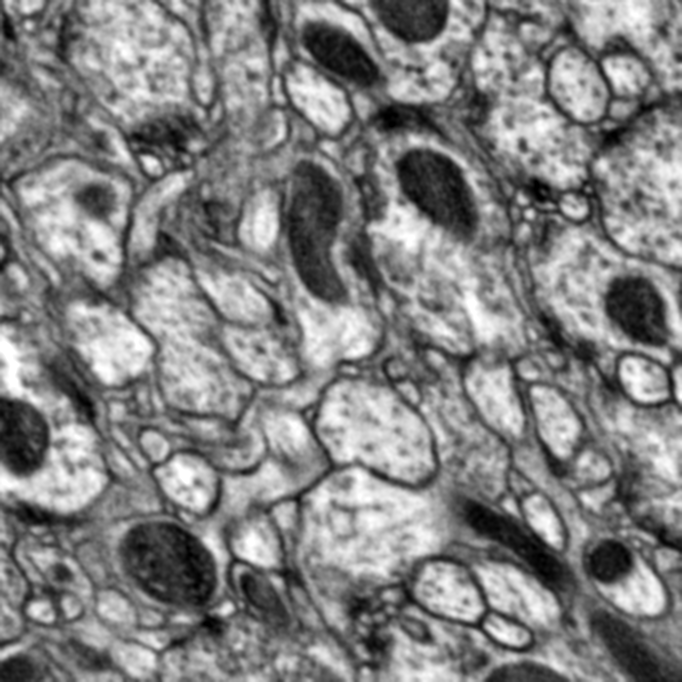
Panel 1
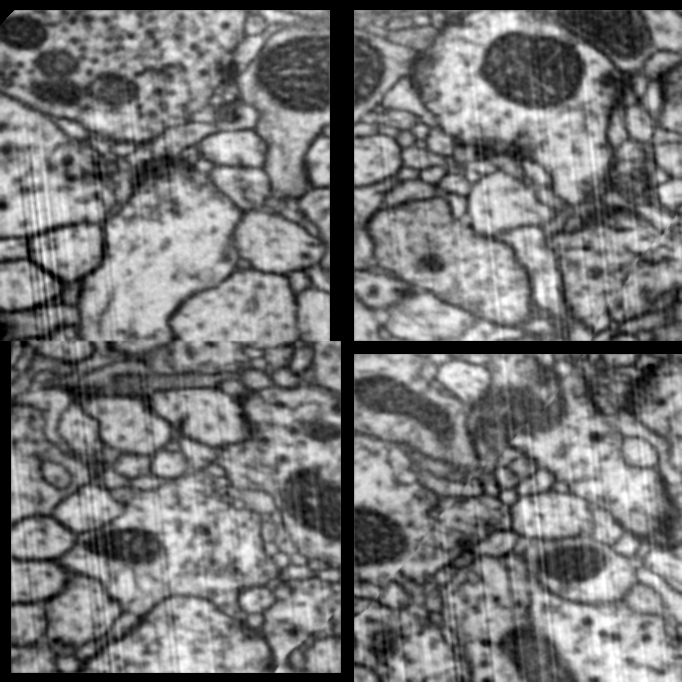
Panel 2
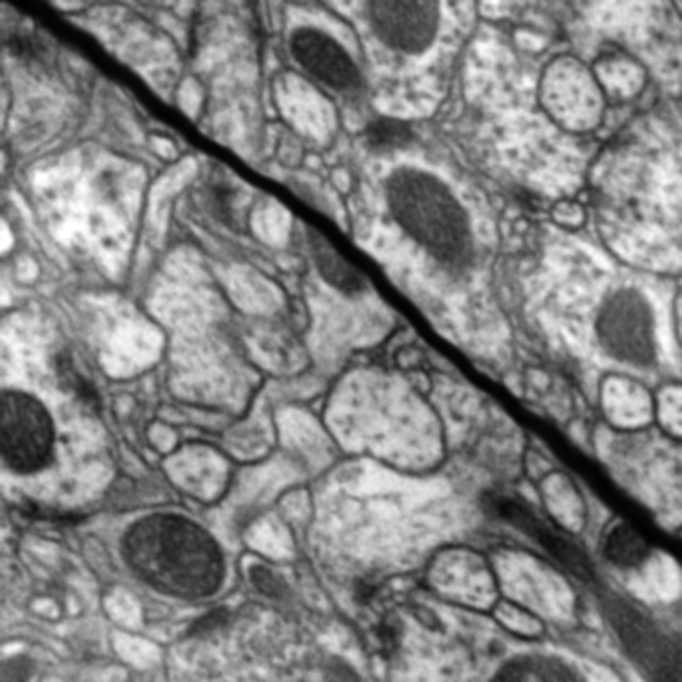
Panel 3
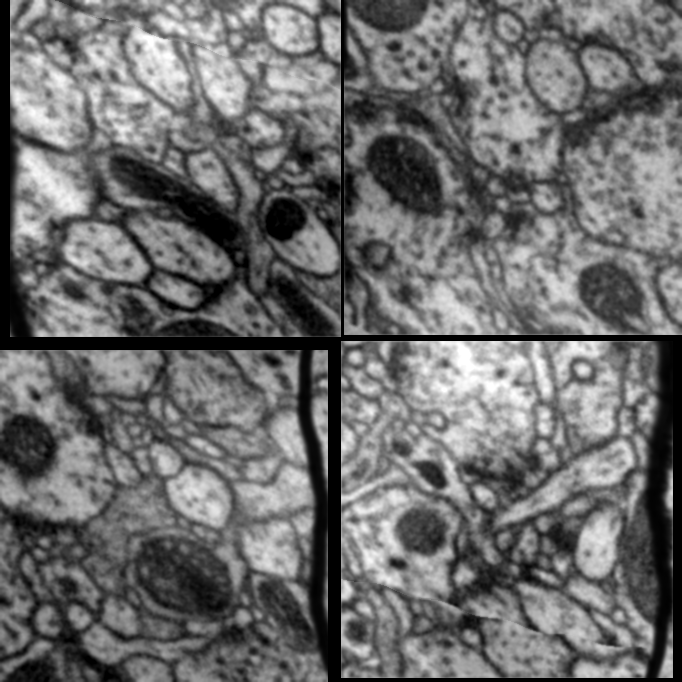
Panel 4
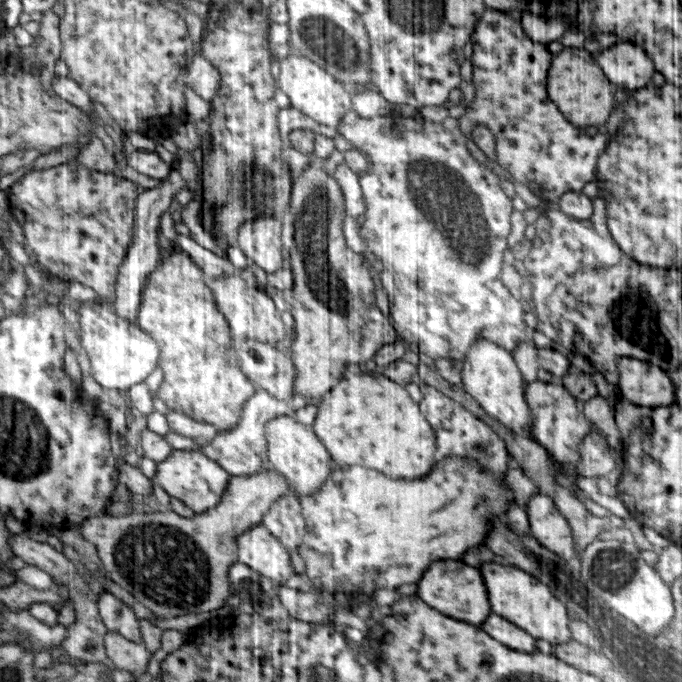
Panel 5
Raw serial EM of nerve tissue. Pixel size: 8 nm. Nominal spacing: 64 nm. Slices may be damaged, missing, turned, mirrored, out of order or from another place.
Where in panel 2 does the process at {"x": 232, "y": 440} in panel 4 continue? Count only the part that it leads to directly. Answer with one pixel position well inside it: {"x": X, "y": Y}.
{"x": 409, "y": 190}

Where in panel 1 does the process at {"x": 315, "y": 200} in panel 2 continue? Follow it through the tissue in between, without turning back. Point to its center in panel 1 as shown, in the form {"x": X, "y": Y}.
{"x": 248, "y": 450}

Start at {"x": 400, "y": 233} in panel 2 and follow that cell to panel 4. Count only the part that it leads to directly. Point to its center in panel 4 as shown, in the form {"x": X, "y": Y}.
{"x": 206, "y": 384}

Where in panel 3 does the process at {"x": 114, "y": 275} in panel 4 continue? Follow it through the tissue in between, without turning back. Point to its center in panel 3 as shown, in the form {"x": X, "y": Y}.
{"x": 461, "y": 575}

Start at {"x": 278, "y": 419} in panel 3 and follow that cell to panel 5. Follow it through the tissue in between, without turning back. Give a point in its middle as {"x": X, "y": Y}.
{"x": 294, "y": 450}

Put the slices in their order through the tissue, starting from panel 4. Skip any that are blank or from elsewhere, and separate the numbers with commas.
4, 1, 3, 5, 2

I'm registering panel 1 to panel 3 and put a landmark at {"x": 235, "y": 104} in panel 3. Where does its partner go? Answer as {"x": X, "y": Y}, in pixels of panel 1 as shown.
{"x": 246, "y": 91}

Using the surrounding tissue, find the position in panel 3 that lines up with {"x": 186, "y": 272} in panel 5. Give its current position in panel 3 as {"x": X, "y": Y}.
{"x": 197, "y": 259}

